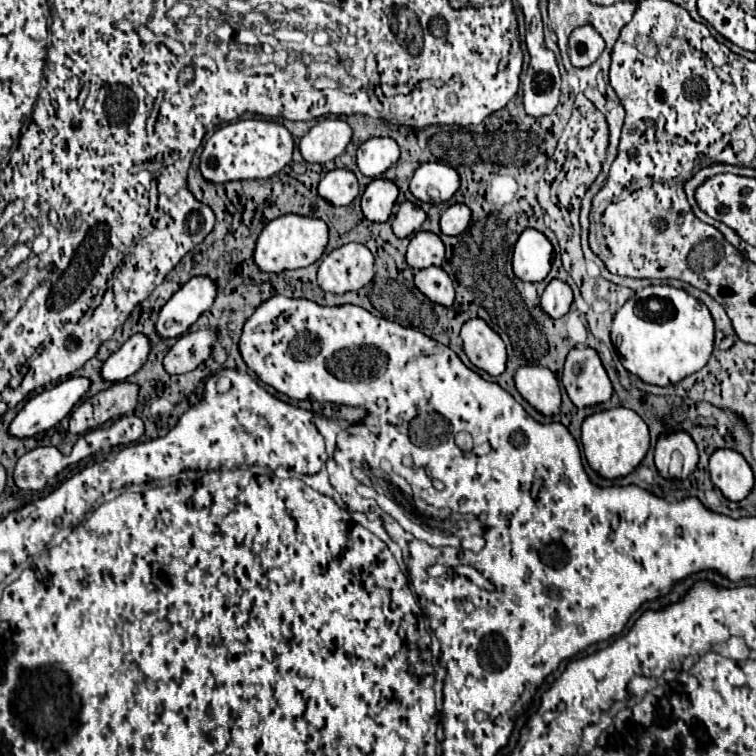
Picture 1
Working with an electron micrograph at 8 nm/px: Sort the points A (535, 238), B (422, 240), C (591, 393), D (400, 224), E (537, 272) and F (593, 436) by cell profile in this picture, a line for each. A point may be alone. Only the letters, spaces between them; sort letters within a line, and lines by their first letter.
A E
B
C
D
F

